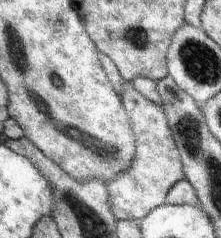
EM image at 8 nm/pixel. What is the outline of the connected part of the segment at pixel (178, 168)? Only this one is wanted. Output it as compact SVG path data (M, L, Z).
M125 82L123 94L121 96L128 120L131 124L133 137L135 138L134 158L129 162L128 168L115 174L114 178L107 184L111 211L118 221L135 221L150 214L154 208L165 204L168 191L176 182L185 178L183 164L177 151L177 146L168 126L167 116L162 106L158 107L155 103L146 99L141 93L136 91L132 82Z

